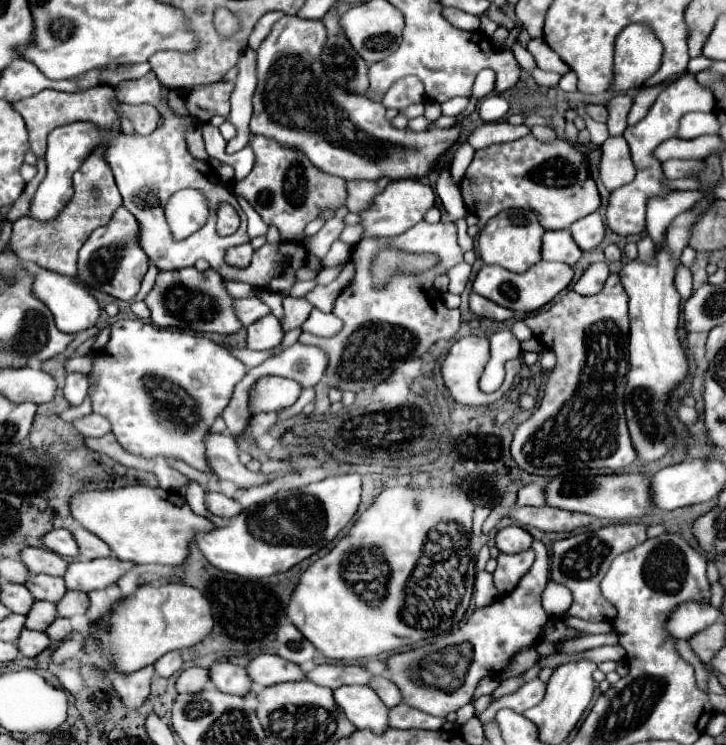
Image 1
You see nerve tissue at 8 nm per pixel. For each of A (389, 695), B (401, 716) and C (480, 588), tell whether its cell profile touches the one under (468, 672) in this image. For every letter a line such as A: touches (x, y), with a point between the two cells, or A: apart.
A: touches (395, 685)
B: touches (421, 710)
C: touches (482, 606)

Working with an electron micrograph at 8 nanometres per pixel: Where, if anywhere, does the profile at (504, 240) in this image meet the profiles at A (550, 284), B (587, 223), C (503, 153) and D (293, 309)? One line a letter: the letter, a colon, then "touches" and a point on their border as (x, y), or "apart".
A: touches (511, 270)
B: apart
C: touches (518, 208)
D: apart

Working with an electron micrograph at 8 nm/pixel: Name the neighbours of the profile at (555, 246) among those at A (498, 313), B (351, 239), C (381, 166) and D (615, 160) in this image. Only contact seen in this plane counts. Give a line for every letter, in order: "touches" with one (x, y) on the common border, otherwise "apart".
A: apart
B: apart
C: apart
D: apart

